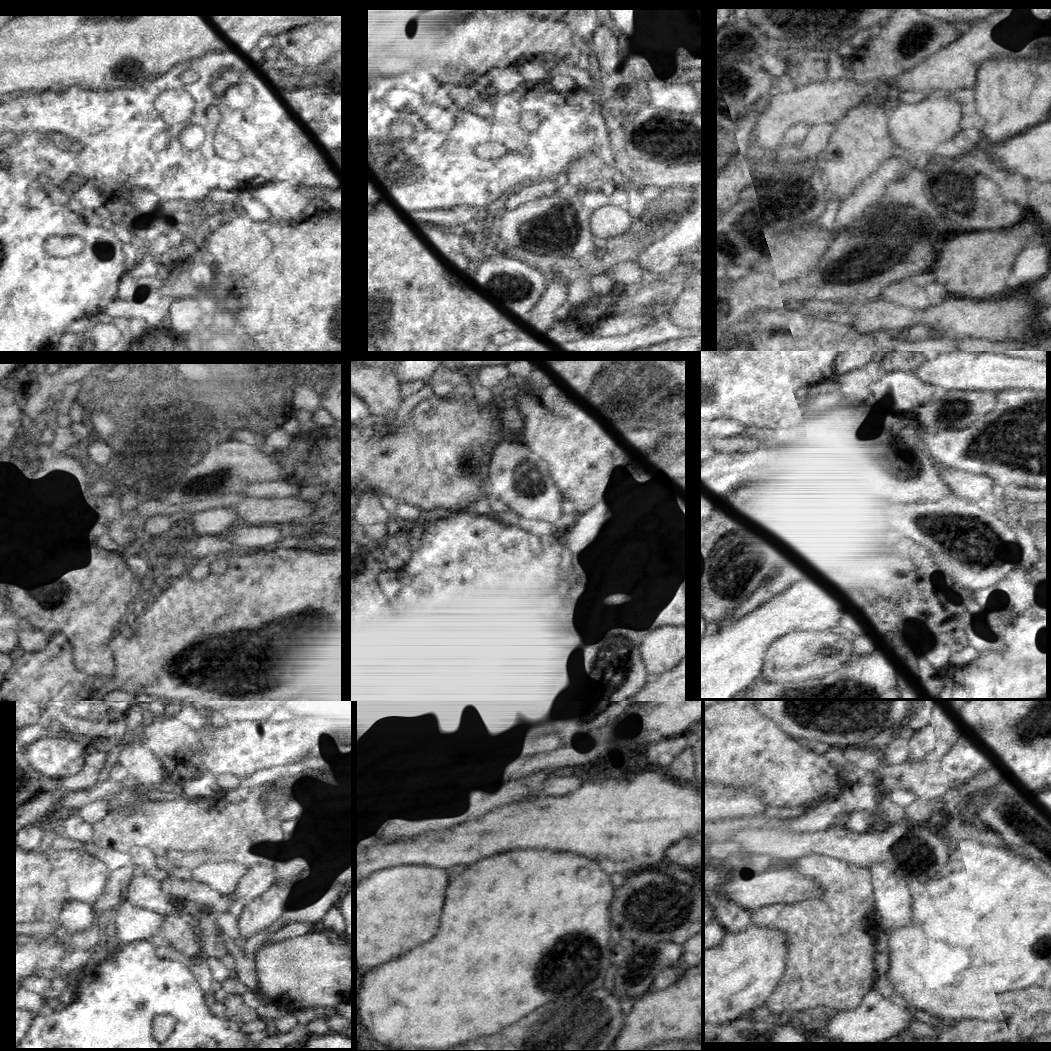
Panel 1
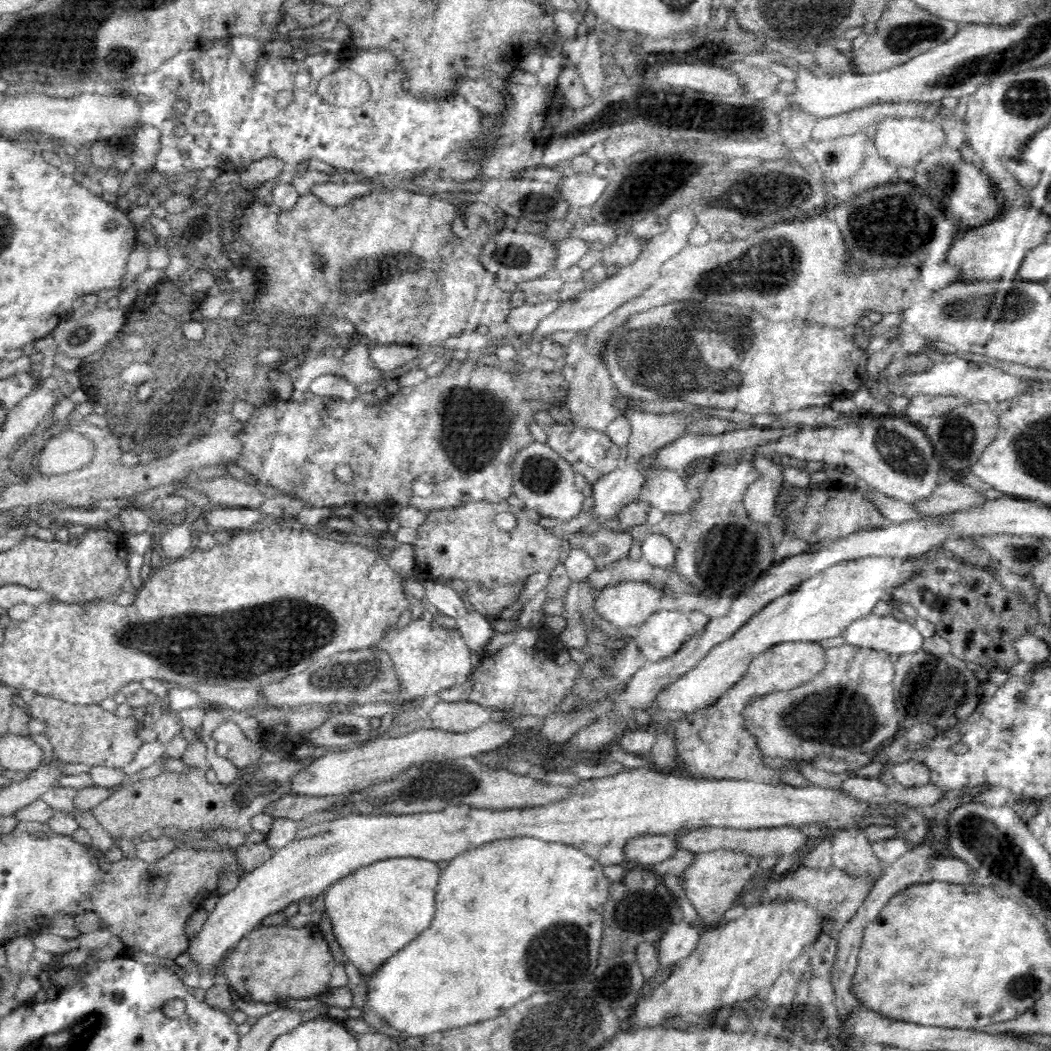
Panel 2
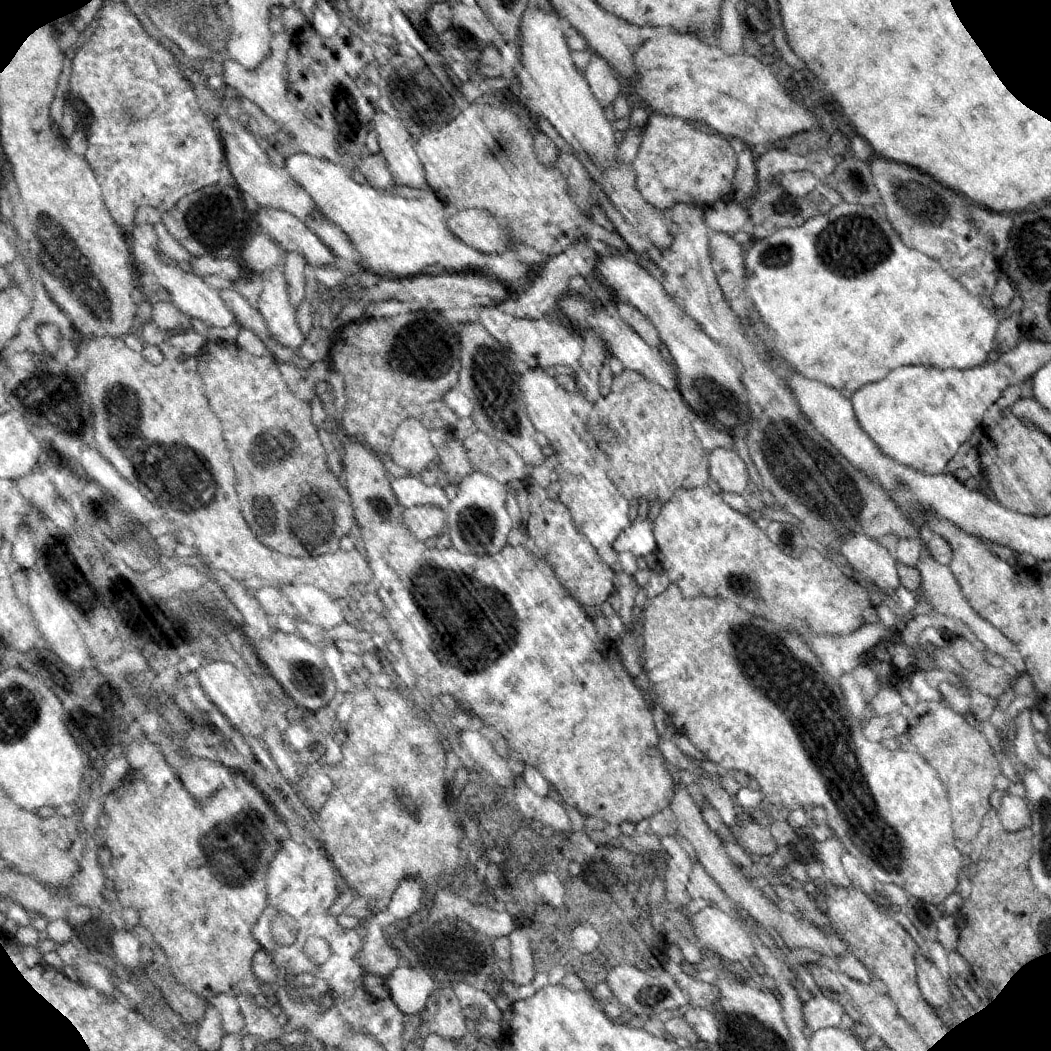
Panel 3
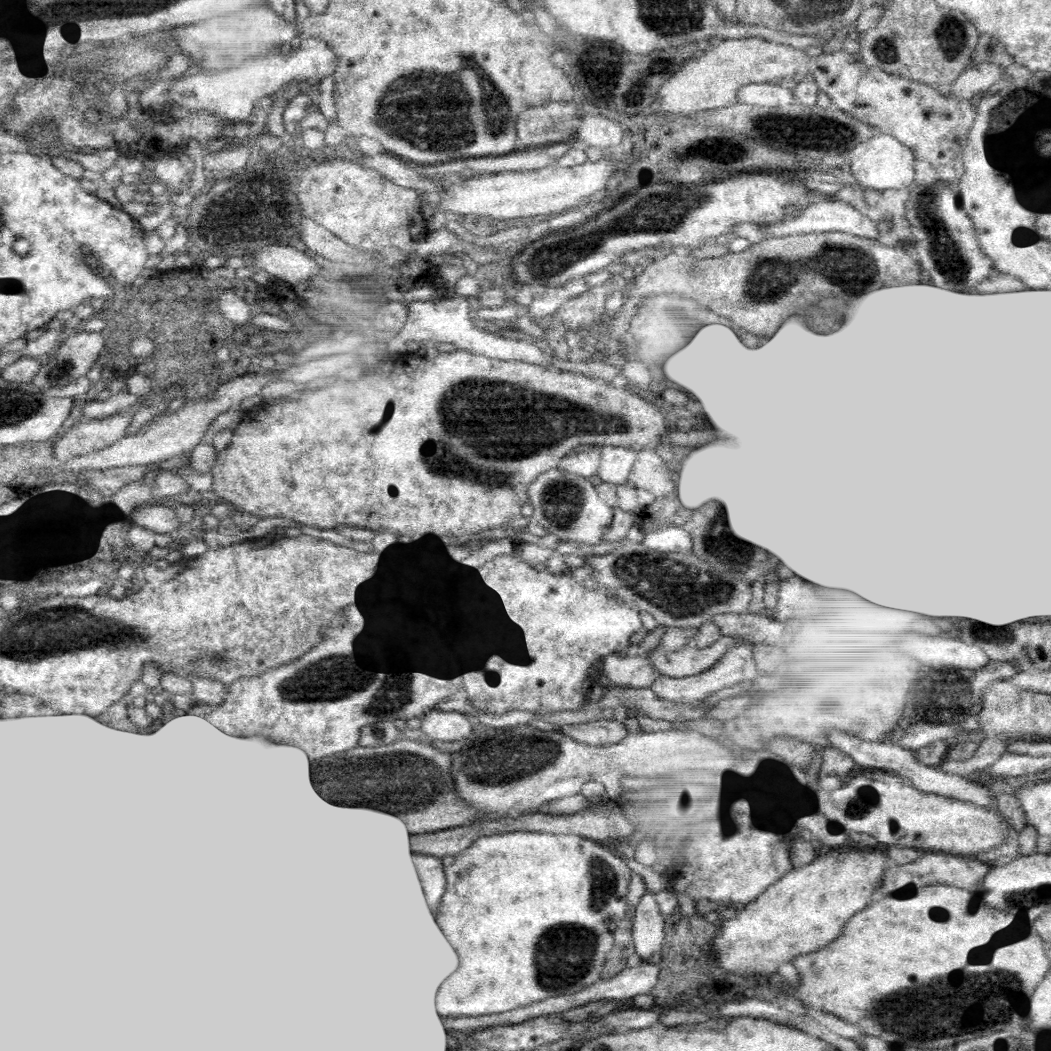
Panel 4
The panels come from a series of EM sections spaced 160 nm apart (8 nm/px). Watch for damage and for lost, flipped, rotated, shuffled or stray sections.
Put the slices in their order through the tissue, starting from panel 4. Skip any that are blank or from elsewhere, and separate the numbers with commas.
4, 3, 2, 1

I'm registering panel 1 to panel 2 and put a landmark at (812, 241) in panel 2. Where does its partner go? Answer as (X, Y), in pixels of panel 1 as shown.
(816, 244)

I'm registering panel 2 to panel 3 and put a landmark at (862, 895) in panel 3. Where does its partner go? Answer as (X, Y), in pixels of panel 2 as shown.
(29, 582)

